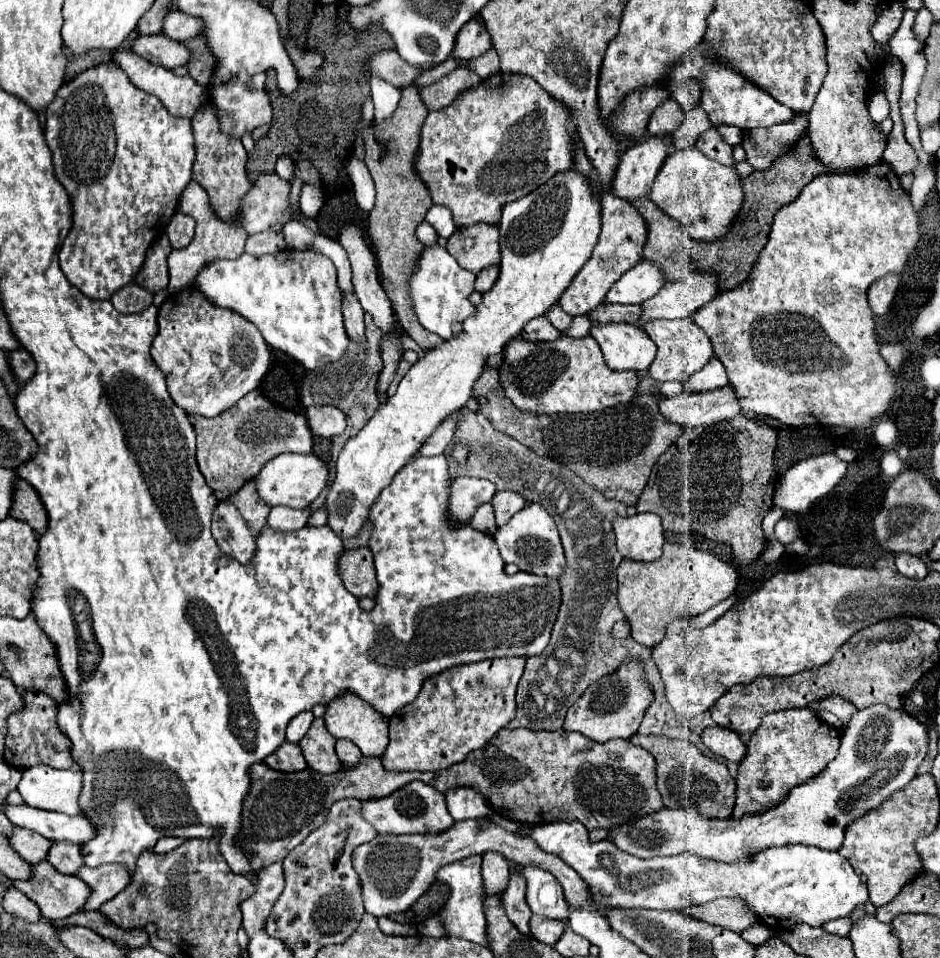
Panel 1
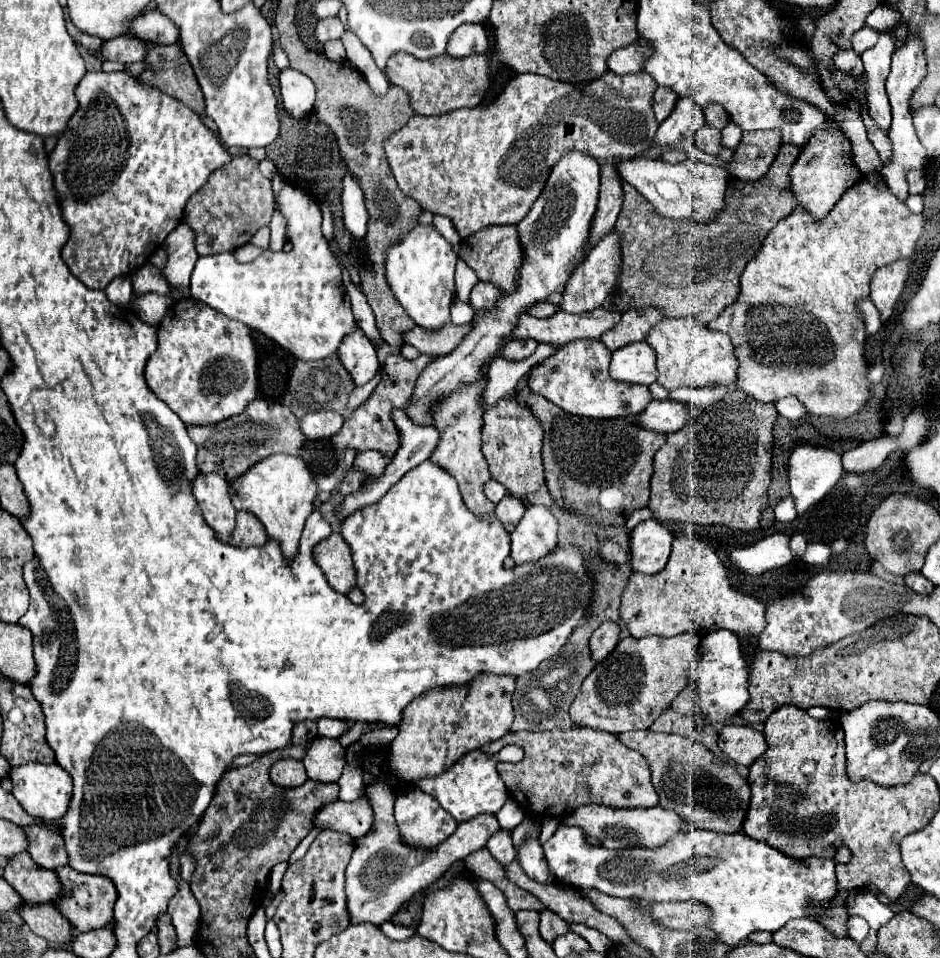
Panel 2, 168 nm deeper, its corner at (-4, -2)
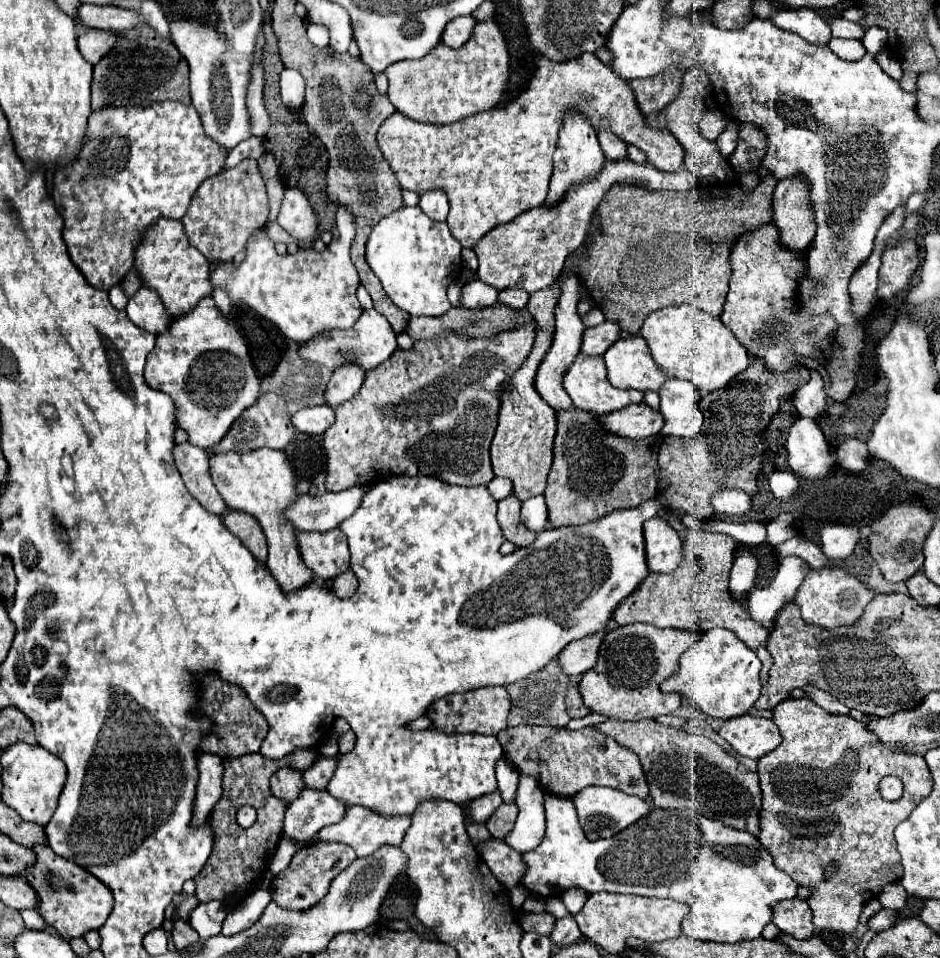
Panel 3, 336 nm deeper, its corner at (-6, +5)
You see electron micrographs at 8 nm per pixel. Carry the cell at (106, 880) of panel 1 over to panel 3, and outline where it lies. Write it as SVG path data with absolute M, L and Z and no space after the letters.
M36 845L34 851L36 865L28 869L26 879L38 893L38 913L46 919L46 923L52 925L64 939L82 937L90 929L100 929L100 925L104 925L108 913L114 907L112 891L98 877L92 877L92 873L82 869L74 861L58 857L50 847Z

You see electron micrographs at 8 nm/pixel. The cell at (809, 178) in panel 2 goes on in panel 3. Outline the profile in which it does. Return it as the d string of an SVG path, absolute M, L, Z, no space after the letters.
M800 177L778 181L772 199L774 223L780 229L780 241L786 247L804 251L816 233L812 205L808 205L808 185Z

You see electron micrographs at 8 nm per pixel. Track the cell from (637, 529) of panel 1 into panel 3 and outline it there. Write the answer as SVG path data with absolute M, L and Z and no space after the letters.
M652 517L644 523L644 541L650 571L672 573L680 565L682 539L662 517Z

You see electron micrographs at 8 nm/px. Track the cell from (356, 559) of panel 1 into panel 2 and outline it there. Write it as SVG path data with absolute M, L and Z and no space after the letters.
M332 532L328 538L318 542L312 550L312 556L324 572L330 588L340 594L348 594L356 586L350 546L338 532Z

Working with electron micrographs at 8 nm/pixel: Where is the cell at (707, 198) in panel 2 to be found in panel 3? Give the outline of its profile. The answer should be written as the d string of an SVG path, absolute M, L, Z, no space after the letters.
M598 131L598 141L600 141L600 147L606 155L606 159L610 161L622 161L628 157L628 149L626 149L626 143L622 143L614 133L610 131Z

